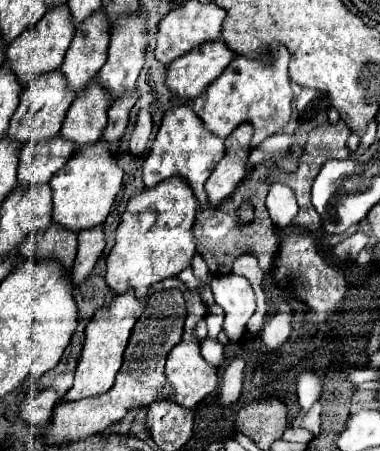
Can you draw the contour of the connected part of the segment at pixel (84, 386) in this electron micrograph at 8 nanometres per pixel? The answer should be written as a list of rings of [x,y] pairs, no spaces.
[[[130,291],[114,297],[114,301],[108,307],[102,307],[96,317],[86,325],[86,341],[84,349],[76,367],[74,385],[64,395],[64,401],[76,401],[86,397],[96,397],[106,393],[114,385],[114,377],[122,365],[122,353],[126,349],[132,325],[138,321],[138,317],[144,311],[144,303],[138,299],[130,299]]]

